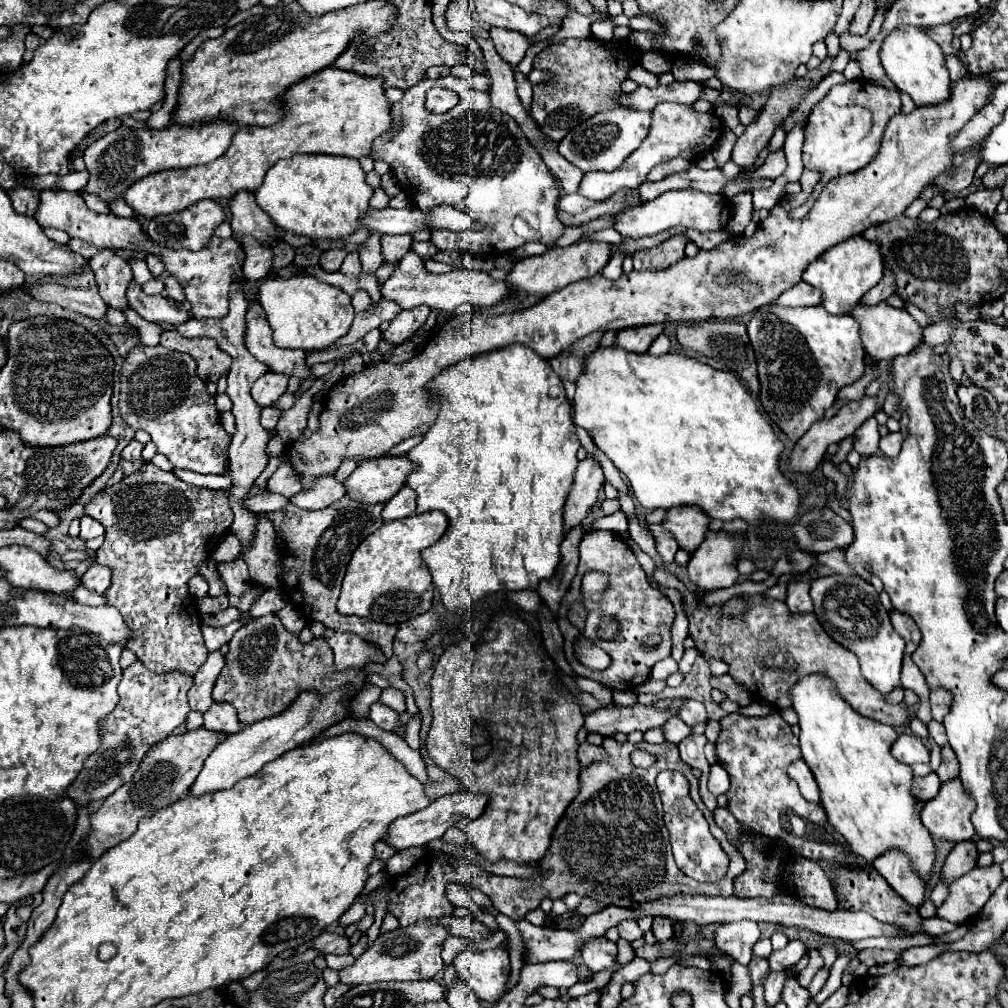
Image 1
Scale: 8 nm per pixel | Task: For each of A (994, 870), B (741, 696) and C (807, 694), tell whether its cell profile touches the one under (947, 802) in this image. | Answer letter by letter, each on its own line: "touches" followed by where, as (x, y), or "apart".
A: apart
B: apart
C: touches (924, 826)

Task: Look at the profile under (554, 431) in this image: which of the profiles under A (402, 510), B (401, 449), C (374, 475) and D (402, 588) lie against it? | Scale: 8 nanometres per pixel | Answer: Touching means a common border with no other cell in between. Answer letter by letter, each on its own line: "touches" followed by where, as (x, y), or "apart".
A: touches (411, 488)
B: touches (415, 445)
C: touches (412, 470)
D: touches (434, 544)

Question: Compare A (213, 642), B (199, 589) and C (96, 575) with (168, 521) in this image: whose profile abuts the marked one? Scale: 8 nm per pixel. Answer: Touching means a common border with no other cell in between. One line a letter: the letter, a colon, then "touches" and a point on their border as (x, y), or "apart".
A: touches (203, 639)
B: touches (188, 587)
C: touches (111, 573)

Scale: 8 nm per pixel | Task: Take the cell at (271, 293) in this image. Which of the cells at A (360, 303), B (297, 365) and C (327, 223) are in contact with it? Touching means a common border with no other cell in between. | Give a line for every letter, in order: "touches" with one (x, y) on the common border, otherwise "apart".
A: touches (351, 305)
B: touches (272, 332)
C: apart

